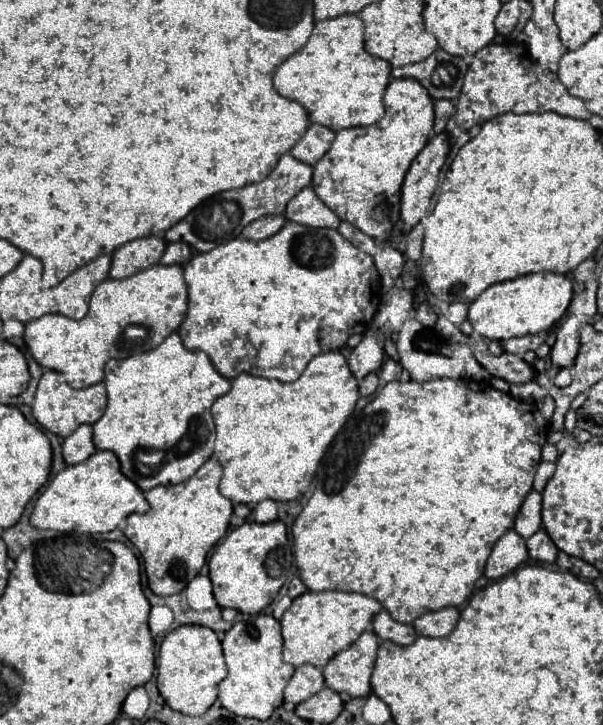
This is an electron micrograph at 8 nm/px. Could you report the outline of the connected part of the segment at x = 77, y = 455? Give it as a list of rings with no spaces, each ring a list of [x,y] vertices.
[[[78,424],[78,428],[74,428],[74,432],[70,432],[64,438],[62,458],[64,458],[66,464],[78,464],[92,450],[94,448],[92,448],[92,440],[90,440],[90,426],[88,424]]]

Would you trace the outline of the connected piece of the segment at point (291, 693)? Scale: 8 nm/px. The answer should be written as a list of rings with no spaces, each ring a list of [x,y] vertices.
[[[302,664],[296,668],[292,678],[288,680],[284,688],[284,700],[290,704],[298,704],[306,700],[308,696],[316,694],[324,686],[324,676],[322,670],[312,666],[312,664]]]

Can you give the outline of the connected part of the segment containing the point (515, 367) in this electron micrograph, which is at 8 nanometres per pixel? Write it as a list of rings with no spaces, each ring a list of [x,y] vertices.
[[[502,350],[500,354],[490,352],[474,352],[476,362],[496,378],[504,378],[506,382],[524,382],[532,376],[530,366],[516,354]]]

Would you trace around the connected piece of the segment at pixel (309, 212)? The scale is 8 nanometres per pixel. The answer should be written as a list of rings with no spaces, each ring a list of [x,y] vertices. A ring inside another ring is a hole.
[[[312,186],[298,190],[290,198],[284,210],[284,216],[290,222],[302,224],[302,226],[314,226],[314,228],[320,228],[320,226],[336,228],[340,224],[340,220],[330,212],[330,208],[316,196]]]

